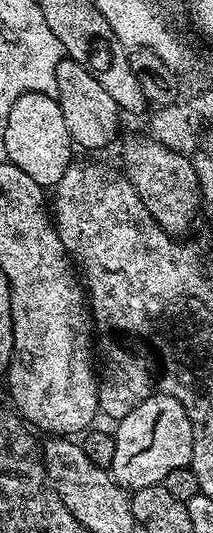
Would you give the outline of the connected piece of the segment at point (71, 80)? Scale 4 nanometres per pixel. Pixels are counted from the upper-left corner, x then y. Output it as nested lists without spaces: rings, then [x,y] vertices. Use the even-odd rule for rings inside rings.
[[[64,57],[57,65],[57,98],[59,108],[65,117],[65,129],[69,129],[72,144],[76,148],[88,147],[95,151],[98,147],[107,147],[115,139],[119,131],[119,115],[121,108],[109,93],[105,93],[93,73],[85,69],[85,65],[77,65],[77,61]]]

